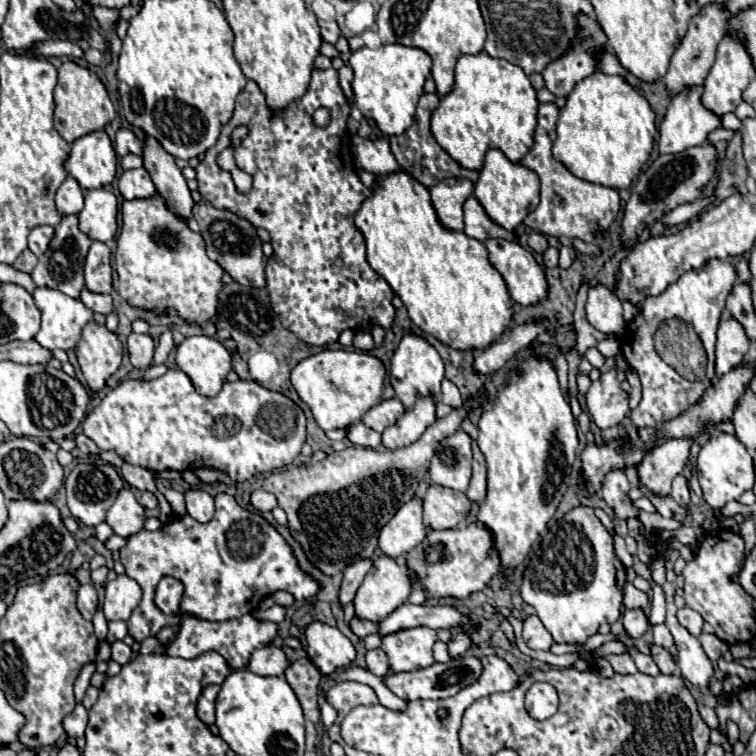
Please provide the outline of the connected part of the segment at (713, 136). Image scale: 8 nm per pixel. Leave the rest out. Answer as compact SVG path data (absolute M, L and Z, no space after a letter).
M722 127L715 129L708 135L708 141L712 144L729 141L735 134L735 131L727 130Z

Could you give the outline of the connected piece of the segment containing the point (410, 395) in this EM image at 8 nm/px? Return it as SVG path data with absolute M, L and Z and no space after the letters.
M405 335L395 351L395 355L391 357L391 369L389 369L389 379L391 379L391 385L397 393L397 397L403 401L403 405L407 409L411 409L411 405L415 403L415 399L419 395L439 395L441 393L441 381L443 381L443 375L445 375L445 367L443 367L443 361L437 353L437 349L423 337L419 335Z

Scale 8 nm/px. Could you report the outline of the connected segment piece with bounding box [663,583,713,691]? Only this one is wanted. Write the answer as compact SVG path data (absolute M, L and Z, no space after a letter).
M671 583L663 585L665 595L667 595L667 619L665 625L669 627L673 639L675 639L675 647L677 647L677 665L681 669L683 679L687 679L691 685L697 685L699 689L707 691L709 683L713 679L713 665L709 661L709 657L705 655L701 643L697 641L697 637L693 637L685 627L679 625L675 613L677 607L673 603L673 593L675 587Z

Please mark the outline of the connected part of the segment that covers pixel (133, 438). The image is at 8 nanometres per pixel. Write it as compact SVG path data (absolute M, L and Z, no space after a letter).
M169 369L165 375L161 375L161 377L153 379L153 381L147 381L147 383L135 381L135 379L125 379L123 383L119 383L119 387L115 387L113 391L109 391L107 397L85 417L85 421L83 421L83 433L85 433L91 441L95 441L95 445L97 445L99 449L103 449L103 451L113 449L113 451L117 451L117 455L119 455L123 461L127 461L127 463L131 463L131 465L145 467L145 469L155 471L155 473L157 473L157 471L165 471L165 469L187 471L187 469L197 469L197 467L209 467L209 469L217 469L217 471L227 473L227 475L231 477L231 481L235 481L235 483L243 483L243 481L251 479L251 477L257 475L257 473L267 473L267 471L273 471L273 469L279 469L279 467L289 465L289 463L301 453L301 447L303 447L303 443L305 443L305 415L303 415L303 411L301 411L289 397L285 397L285 395L281 395L281 393L277 393L277 391L269 391L269 389L261 387L261 385L255 383L255 381L241 381L241 379L239 379L239 381L235 381L235 383L225 383L217 397L203 397L203 395L199 395L199 393L195 391L191 379L189 379L181 369Z

